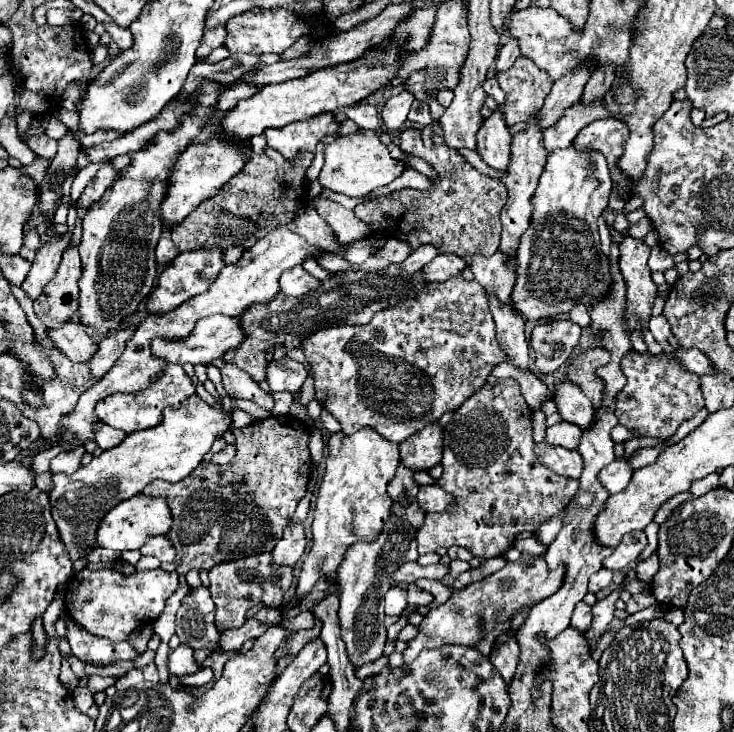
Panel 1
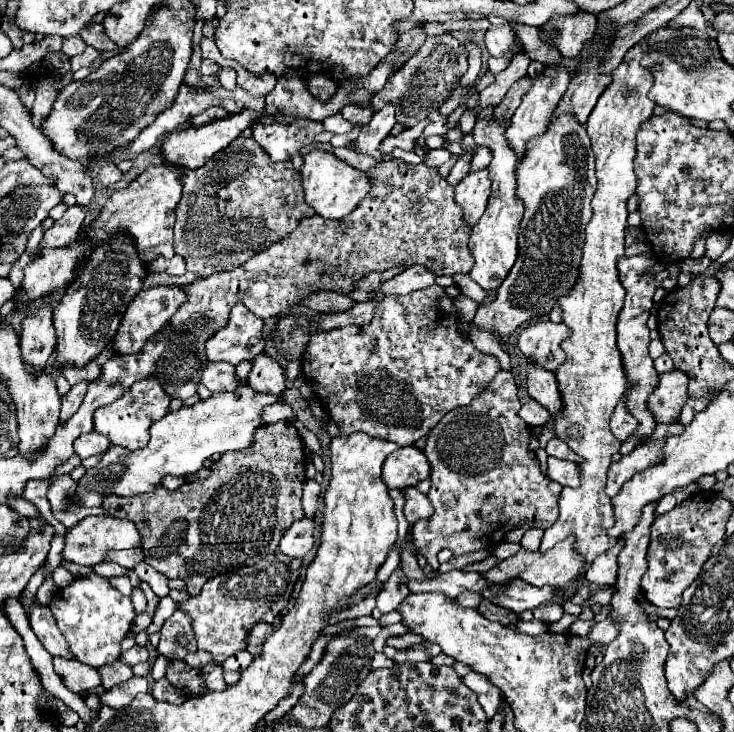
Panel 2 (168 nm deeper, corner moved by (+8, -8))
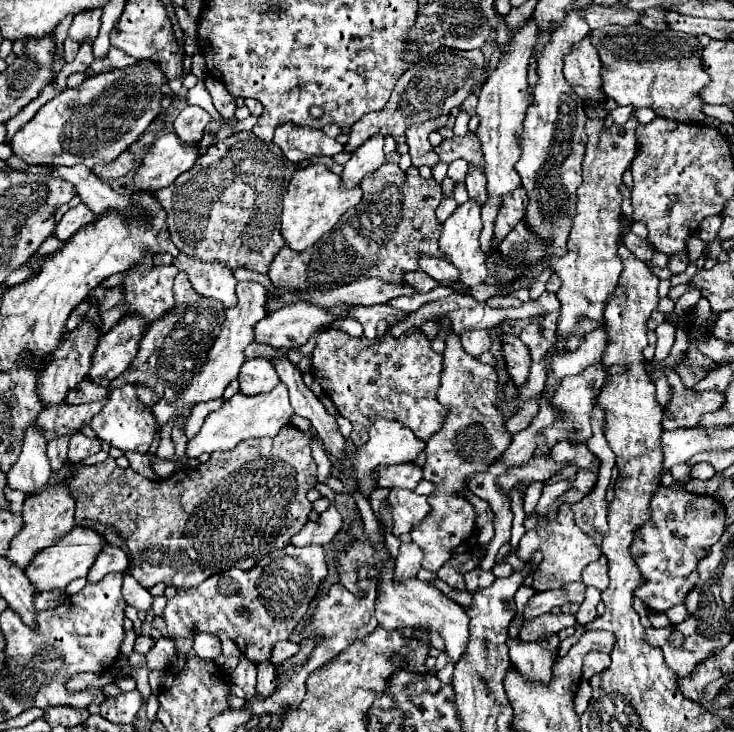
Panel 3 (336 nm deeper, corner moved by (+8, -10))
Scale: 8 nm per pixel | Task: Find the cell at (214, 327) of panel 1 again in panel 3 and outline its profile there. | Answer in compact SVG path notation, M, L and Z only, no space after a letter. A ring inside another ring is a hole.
M307 302L285 304L281 310L267 314L253 328L257 344L269 344L275 348L297 348L321 326L329 326L333 316Z

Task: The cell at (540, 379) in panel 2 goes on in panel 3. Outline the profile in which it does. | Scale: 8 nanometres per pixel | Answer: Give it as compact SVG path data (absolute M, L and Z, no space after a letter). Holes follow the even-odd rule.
M503 334L501 336L503 342L503 352L505 352L505 362L507 362L507 370L515 382L515 386L525 386L527 378L529 378L529 364L531 364L531 354L527 350L527 346L513 334Z

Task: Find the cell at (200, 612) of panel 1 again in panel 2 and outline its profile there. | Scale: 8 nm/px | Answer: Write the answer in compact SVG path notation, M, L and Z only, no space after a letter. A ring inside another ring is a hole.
M175 610L175 614L167 618L161 628L157 654L173 662L173 660L183 660L189 652L195 650L197 646L195 646L195 636L191 634L191 618L181 614L181 610Z

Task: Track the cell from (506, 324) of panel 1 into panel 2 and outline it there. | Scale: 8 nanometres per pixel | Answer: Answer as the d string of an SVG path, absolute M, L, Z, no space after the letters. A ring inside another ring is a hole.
M453 274L453 280L455 280L455 284L457 284L457 288L463 292L463 294L467 294L469 298L473 298L477 304L483 304L485 302L485 296L487 296L487 292L469 276L469 274Z

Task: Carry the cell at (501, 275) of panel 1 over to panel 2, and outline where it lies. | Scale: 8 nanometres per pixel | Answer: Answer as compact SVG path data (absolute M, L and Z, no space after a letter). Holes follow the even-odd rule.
M485 118L477 120L473 128L473 138L479 146L487 146L491 150L491 164L489 164L489 178L491 178L491 196L487 210L481 218L481 222L471 230L469 248L475 258L475 266L471 268L471 278L481 284L485 290L497 290L505 276L509 274L511 266L517 260L517 232L519 222L523 216L523 202L515 196L517 190L517 178L515 178L515 166L517 156L513 148L509 146L505 132L509 128L509 120L497 120L497 118Z

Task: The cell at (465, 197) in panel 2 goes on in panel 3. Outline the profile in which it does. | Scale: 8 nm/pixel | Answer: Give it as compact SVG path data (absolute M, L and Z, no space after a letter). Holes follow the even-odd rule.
M469 198L465 204L457 206L455 212L443 222L443 232L439 238L441 252L447 256L449 262L453 262L461 270L461 282L467 286L483 284L489 276L485 254L479 250L479 232L481 232L481 204Z

